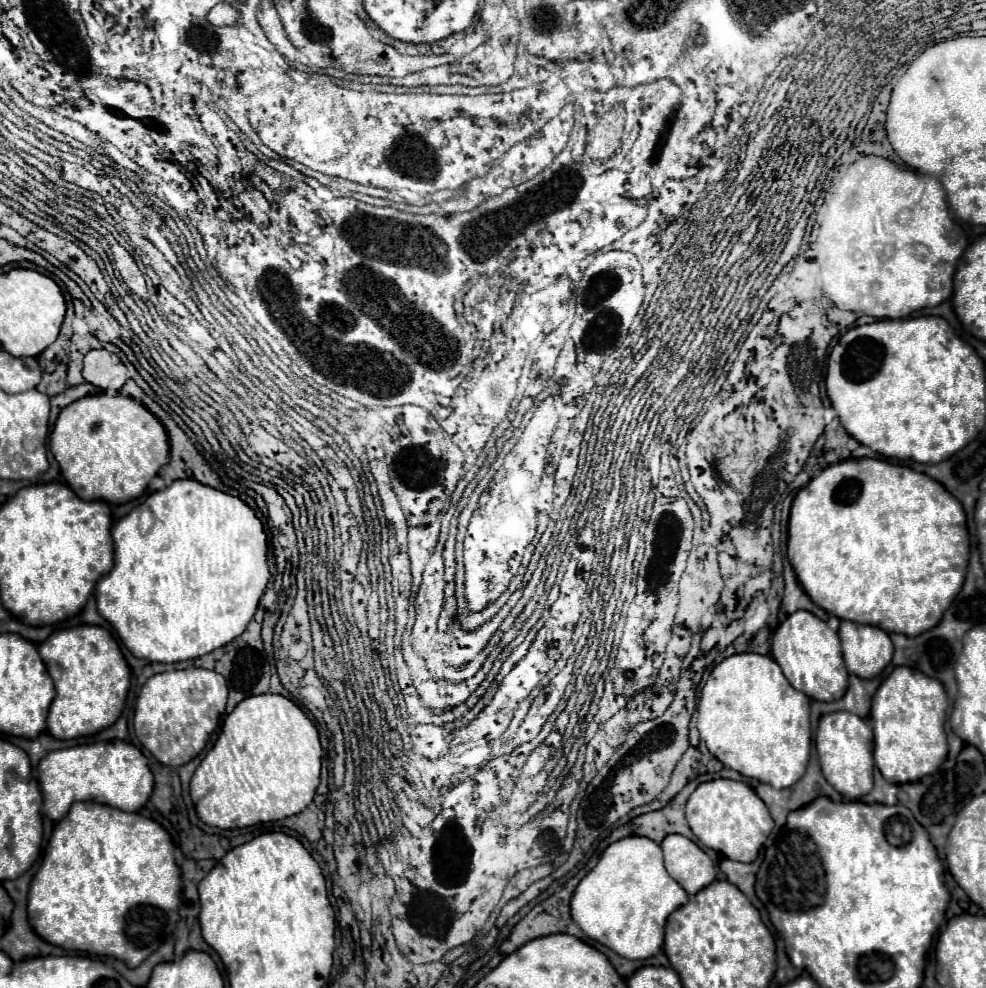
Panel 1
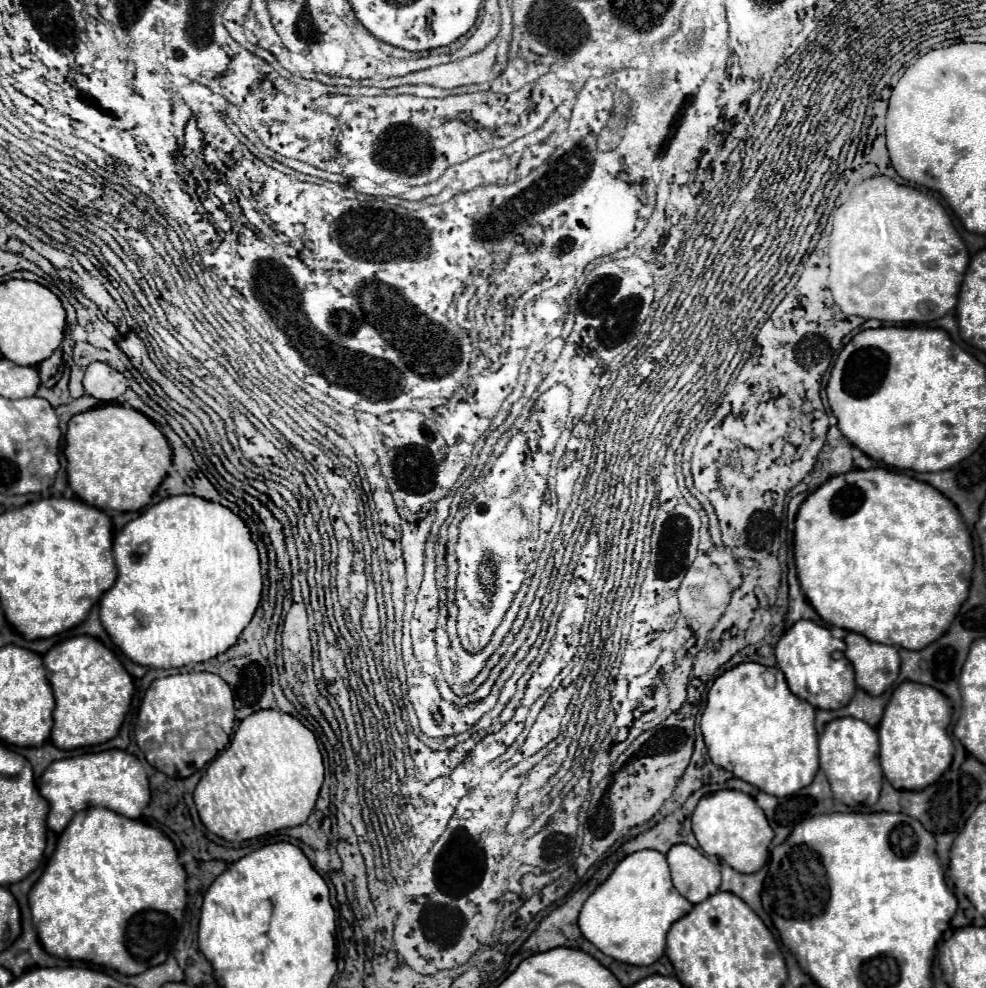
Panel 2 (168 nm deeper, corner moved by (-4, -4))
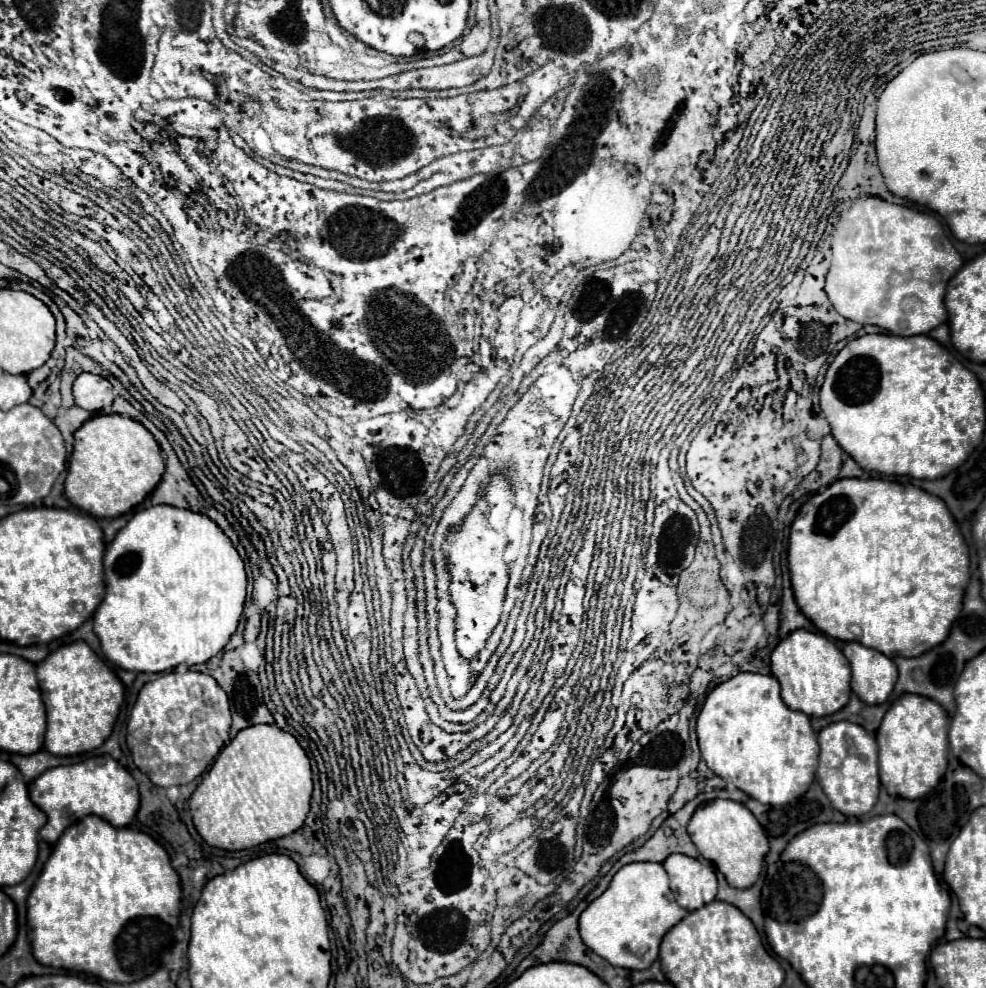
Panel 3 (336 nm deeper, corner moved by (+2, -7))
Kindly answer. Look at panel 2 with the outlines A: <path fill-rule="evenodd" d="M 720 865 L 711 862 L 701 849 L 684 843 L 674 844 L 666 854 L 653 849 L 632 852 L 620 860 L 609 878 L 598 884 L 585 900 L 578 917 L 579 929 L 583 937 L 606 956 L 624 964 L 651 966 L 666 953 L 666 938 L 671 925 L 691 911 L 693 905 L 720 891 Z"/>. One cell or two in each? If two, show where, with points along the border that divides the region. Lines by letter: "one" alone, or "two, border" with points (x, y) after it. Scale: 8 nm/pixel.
A: two, border (666, 854), (665, 858), (669, 868), (669, 875), (674, 887), (694, 904)

